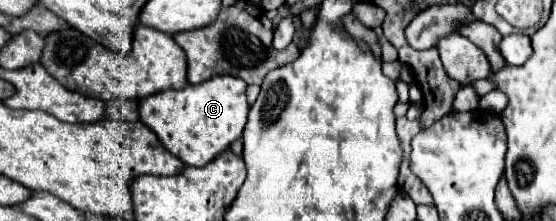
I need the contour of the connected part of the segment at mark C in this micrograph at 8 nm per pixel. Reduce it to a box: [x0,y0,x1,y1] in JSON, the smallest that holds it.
[138,75,248,167]

